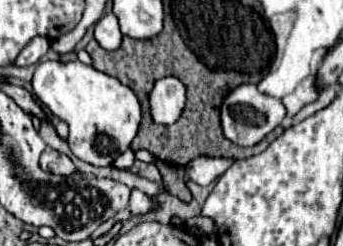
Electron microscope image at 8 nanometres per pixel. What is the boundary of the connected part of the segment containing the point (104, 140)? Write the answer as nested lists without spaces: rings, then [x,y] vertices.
[[[41,61],[31,83],[35,97],[69,125],[67,143],[75,157],[97,167],[109,167],[129,149],[141,121],[141,105],[135,93],[115,77],[83,65],[81,61]]]

